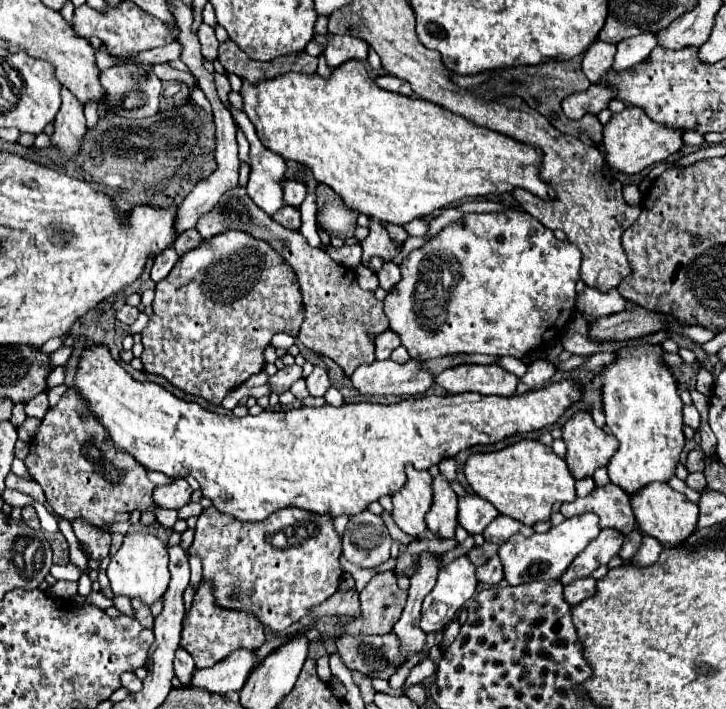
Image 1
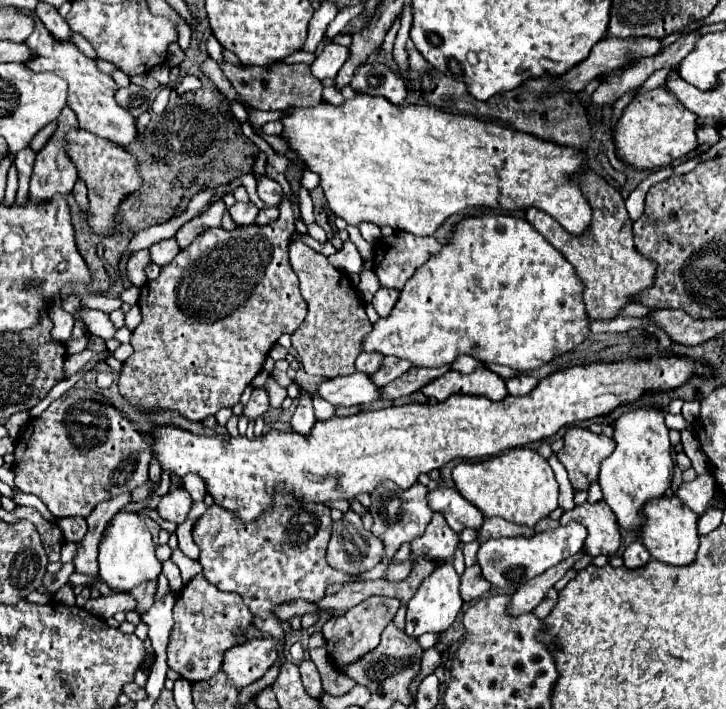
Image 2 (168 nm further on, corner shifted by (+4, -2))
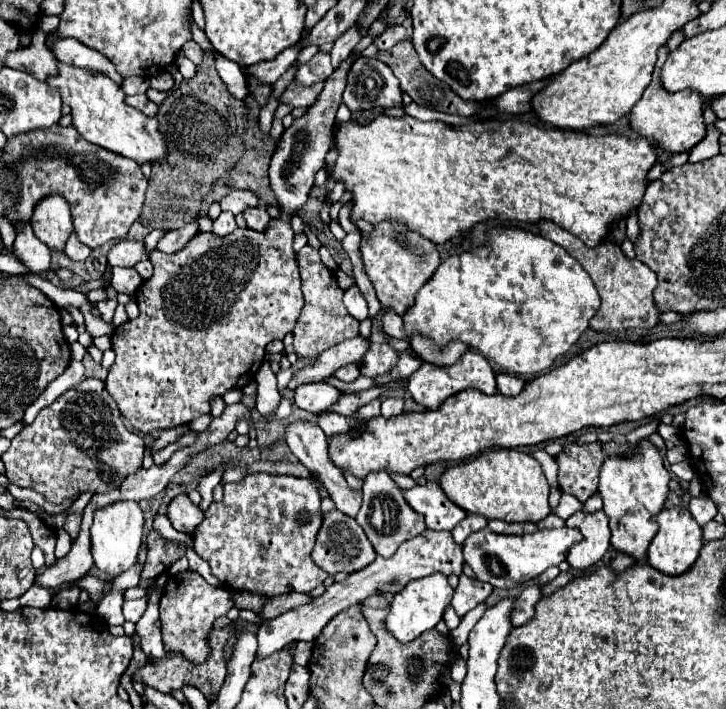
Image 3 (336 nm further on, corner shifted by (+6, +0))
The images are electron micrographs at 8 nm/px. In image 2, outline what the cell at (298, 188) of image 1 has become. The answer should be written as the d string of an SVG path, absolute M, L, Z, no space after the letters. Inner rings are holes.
M263 176L263 178L259 180L259 184L257 184L257 196L259 196L267 206L279 206L279 202L283 200L281 186L279 186L275 180L267 178L267 176Z

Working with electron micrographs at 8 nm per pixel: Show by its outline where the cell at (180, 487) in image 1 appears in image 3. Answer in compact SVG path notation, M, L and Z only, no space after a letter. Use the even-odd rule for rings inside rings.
M179 494L175 496L169 506L167 506L167 518L171 520L171 524L185 532L185 534L193 534L193 530L197 528L197 524L203 520L203 512L199 510L199 506L195 506L187 494Z

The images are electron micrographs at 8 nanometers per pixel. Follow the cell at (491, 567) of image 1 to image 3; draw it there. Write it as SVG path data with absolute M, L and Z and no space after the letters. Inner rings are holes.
M461 574L459 576L459 586L455 590L455 596L453 596L451 606L457 612L457 616L463 618L477 604L485 602L487 596L491 594L491 590L493 590L493 586L489 586L489 582L481 582L477 578L471 578L471 576Z

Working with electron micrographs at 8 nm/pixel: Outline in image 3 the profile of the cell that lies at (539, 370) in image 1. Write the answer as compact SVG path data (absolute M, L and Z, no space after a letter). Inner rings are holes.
M505 372L497 374L497 390L503 396L517 396L517 394L521 394L523 386L525 386L525 380L515 376L515 374L505 374Z

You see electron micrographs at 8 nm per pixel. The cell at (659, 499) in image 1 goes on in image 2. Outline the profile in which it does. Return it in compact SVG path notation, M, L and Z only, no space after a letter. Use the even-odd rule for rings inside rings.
M663 496L659 500L651 500L643 508L645 524L641 528L641 540L649 554L669 566L687 566L695 560L699 548L699 534L697 534L697 520L699 516L689 510L677 496Z

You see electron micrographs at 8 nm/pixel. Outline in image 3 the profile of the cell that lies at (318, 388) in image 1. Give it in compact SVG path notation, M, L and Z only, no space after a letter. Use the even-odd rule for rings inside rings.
M295 420L287 426L285 430L285 442L291 448L291 452L299 458L301 464L305 464L311 472L315 472L319 476L319 480L325 484L325 488L329 490L337 510L341 510L347 516L357 516L359 508L361 508L361 492L353 492L347 482L345 476L337 470L337 466L333 466L331 458L327 456L327 442L325 442L325 432L319 428L319 424L315 422L307 422L307 420Z

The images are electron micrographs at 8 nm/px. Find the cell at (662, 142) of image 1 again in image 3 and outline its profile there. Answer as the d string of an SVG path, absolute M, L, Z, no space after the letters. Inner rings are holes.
M667 44L661 46L659 50L659 60L653 70L653 80L645 88L643 98L633 106L629 114L629 128L643 138L647 138L653 146L663 148L665 152L679 154L691 150L695 144L699 144L705 138L705 122L703 122L703 104L701 104L701 94L693 90L683 90L683 92L667 92L661 86L661 66L665 64L669 50Z

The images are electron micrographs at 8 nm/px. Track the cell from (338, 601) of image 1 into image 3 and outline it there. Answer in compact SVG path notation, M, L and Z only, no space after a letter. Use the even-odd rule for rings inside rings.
M233 592L233 600L237 602L237 608L247 608L247 610L255 610L255 612L261 612L261 608L263 608L263 598L257 594Z

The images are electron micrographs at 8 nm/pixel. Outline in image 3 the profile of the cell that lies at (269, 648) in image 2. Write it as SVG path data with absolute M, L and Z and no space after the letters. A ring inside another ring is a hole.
M425 530L423 534L409 538L401 544L401 548L391 556L391 558L381 558L377 556L369 566L365 566L359 572L353 572L347 580L335 582L325 590L323 596L315 598L313 602L301 606L299 610L289 610L267 624L263 624L257 632L259 638L259 648L257 648L257 658L267 658L269 654L281 650L285 644L293 640L315 640L321 630L327 626L327 622L339 614L341 610L359 604L363 598L377 594L377 592L401 592L411 580L431 576L435 572L443 572L445 576L449 574L461 574L463 566L463 552L461 546L453 540L451 532L437 532L437 530Z

